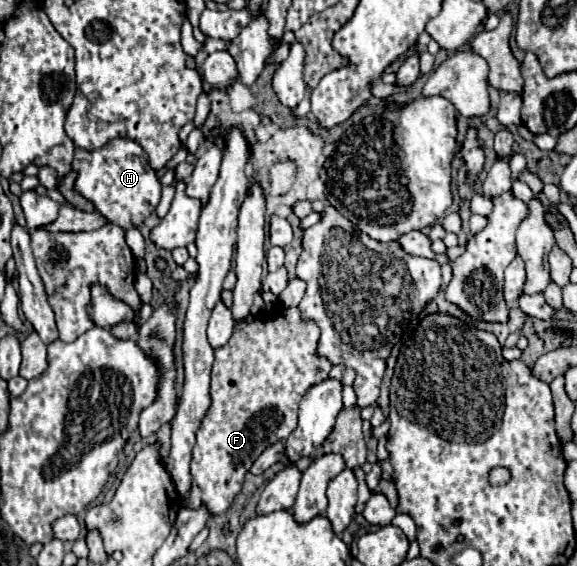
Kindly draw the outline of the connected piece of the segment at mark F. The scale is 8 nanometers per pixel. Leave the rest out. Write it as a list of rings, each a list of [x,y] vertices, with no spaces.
[[[282,307],[276,315],[262,313],[248,323],[236,325],[228,345],[216,349],[216,359],[212,367],[212,405],[196,433],[196,445],[192,455],[192,479],[202,489],[202,503],[210,515],[224,513],[234,497],[242,489],[246,471],[252,467],[254,459],[270,445],[286,439],[298,421],[298,403],[318,381],[324,381],[330,371],[330,361],[316,355],[320,329],[312,321],[304,321],[296,307]]]

